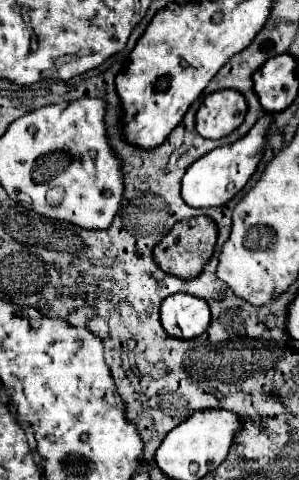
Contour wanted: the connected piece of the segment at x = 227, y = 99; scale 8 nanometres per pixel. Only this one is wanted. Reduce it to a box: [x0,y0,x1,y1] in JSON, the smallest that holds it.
[196,90,246,138]

